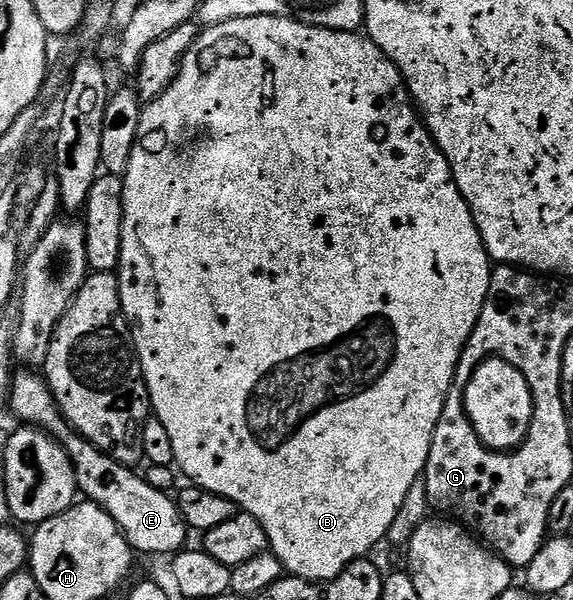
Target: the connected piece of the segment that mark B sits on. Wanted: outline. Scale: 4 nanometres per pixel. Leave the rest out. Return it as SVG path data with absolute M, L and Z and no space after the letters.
M288 16L236 18L203 27L194 39L194 45L186 51L186 57L178 68L177 78L166 87L164 94L149 101L141 109L138 117L138 137L132 146L126 175L121 177L102 174L92 186L92 194L88 194L88 202L84 209L84 223L90 272L114 272L116 269L122 315L126 317L134 351L138 354L138 361L146 379L153 415L157 416L160 422L164 422L164 427L168 429L168 435L172 437L174 464L178 468L182 467L183 474L190 479L187 481L212 494L228 498L238 505L241 511L252 514L252 518L256 518L256 522L264 526L269 551L273 552L276 558L280 558L283 569L289 575L315 582L335 580L349 564L369 557L370 551L378 543L386 540L388 530L392 526L392 518L396 518L400 506L404 506L404 497L408 495L408 490L412 490L414 483L425 473L432 438L454 381L454 371L458 369L458 360L461 359L468 338L480 318L482 307L486 305L492 271L492 261L480 238L480 230L472 218L468 202L456 186L449 162L444 158L438 144L430 136L430 131L426 129L421 115L416 111L410 94L406 91L406 81L402 79L398 67L365 35L358 32L314 28L311 24L301 24Z

